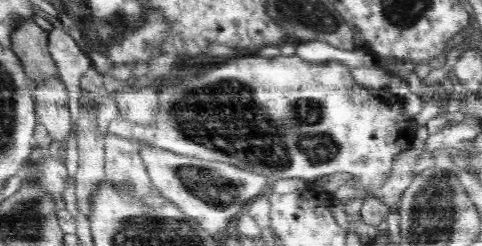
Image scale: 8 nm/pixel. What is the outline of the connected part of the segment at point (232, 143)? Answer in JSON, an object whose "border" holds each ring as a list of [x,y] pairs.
{"border":[[[249,53],[247,58],[231,60],[191,78],[191,82],[179,82],[158,90],[155,124],[132,124],[118,113],[107,131],[133,144],[145,143],[178,155],[237,164],[237,168],[275,180],[299,178],[309,184],[323,176],[351,174],[351,184],[371,195],[373,188],[381,188],[391,175],[395,156],[412,147],[415,125],[413,118],[403,110],[400,95],[358,85],[346,64],[311,63],[296,55],[269,60]]]}

